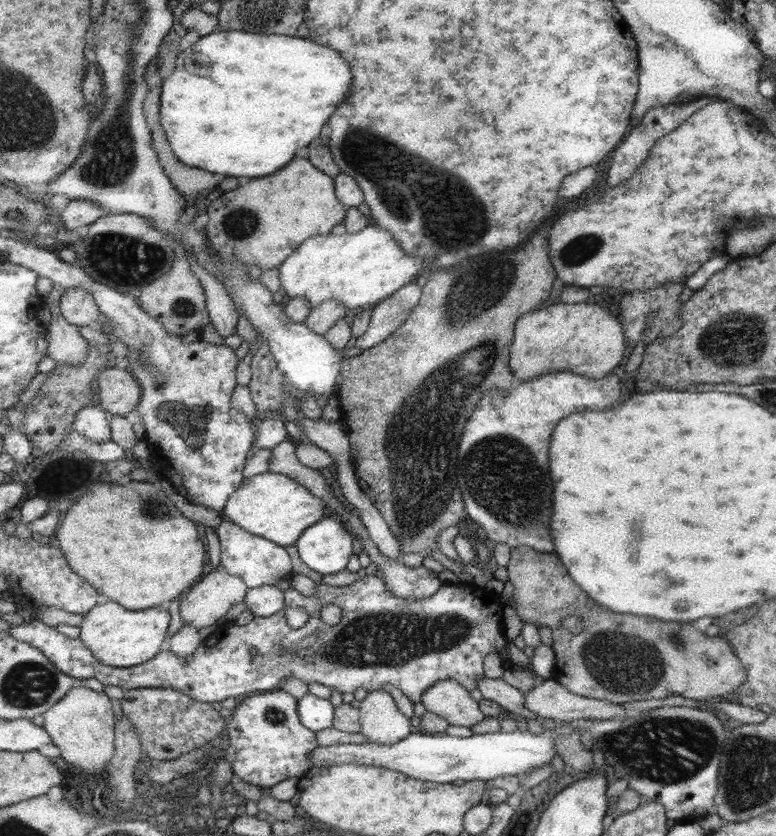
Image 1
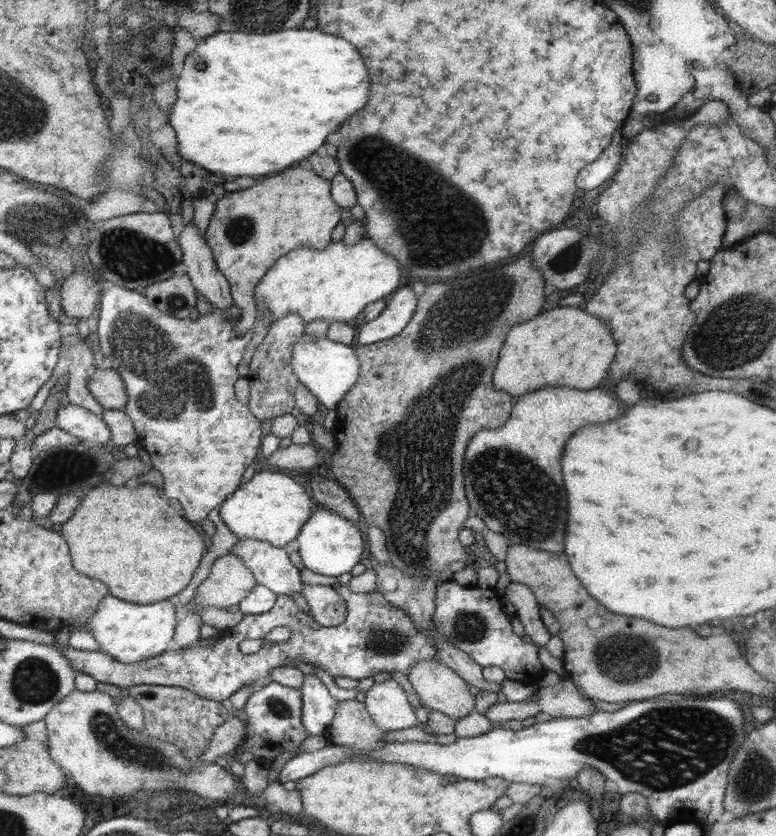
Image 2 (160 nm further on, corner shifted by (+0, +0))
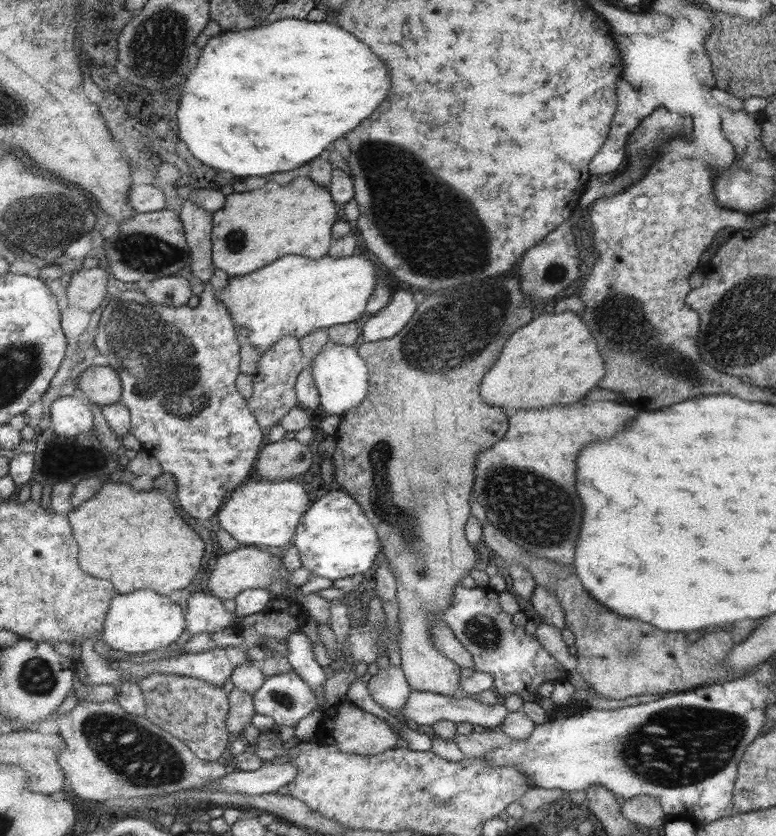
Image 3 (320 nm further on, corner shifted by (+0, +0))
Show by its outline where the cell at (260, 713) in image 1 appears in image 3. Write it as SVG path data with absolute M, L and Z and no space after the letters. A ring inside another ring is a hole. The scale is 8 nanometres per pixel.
M295 671L266 678L253 694L255 714L269 716L274 726L296 727L316 707L316 693Z

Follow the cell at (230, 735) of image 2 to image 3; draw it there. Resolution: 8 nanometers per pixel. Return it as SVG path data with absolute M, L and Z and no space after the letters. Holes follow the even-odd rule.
M233 687L228 693L228 712L225 718L225 730L232 740L241 733L244 726L255 715L252 694Z

